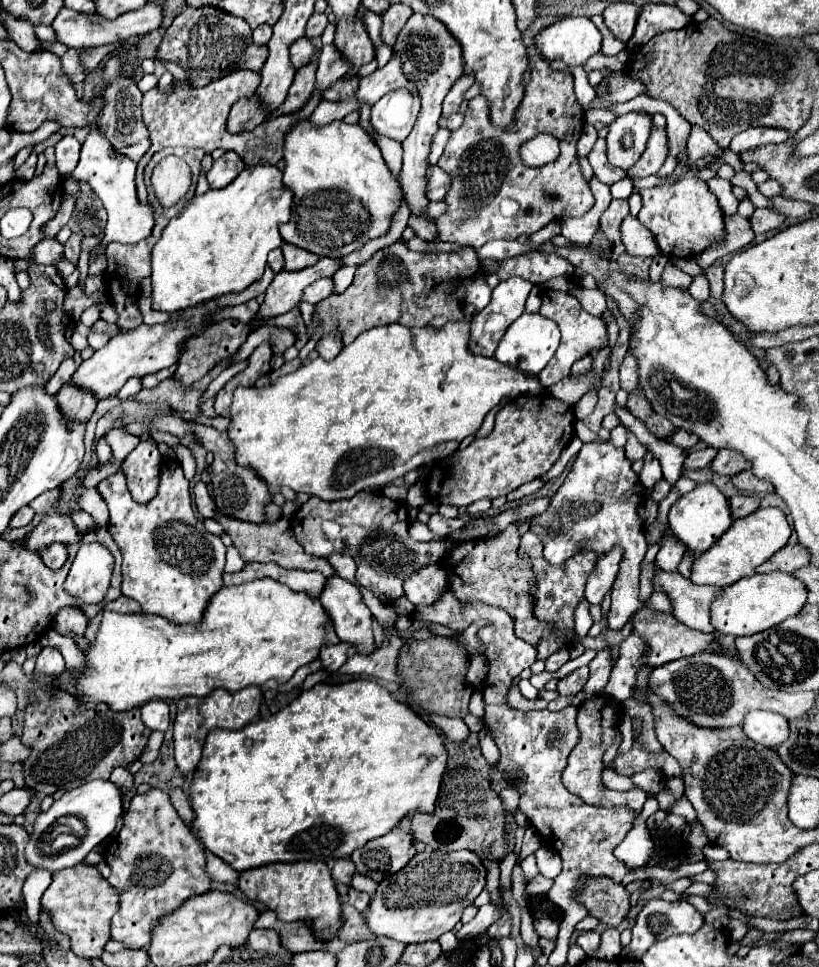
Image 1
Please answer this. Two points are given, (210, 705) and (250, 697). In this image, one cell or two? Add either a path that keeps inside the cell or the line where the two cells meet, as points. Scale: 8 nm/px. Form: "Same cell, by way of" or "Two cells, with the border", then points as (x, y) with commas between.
Same cell, by way of (222, 713)

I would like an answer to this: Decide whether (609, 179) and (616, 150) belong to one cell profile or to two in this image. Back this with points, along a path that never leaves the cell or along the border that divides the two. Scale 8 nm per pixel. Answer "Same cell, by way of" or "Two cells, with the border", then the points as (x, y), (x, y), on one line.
Two cells, with the border (606, 138), (607, 156), (609, 162), (613, 166), (622, 168), (623, 170), (627, 171)

